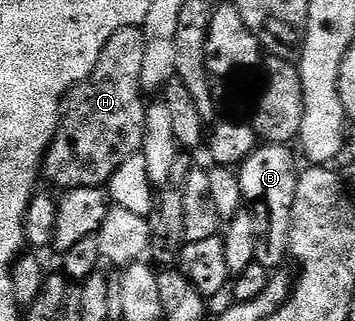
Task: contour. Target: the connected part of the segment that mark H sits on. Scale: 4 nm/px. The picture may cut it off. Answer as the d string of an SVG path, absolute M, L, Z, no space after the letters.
M127 26L118 32L114 32L114 36L110 36L110 40L106 44L106 48L102 48L102 56L98 56L98 65L94 68L94 72L85 82L80 83L75 90L68 91L63 103L62 113L60 115L60 125L56 128L56 135L52 137L52 143L48 145L48 152L44 155L42 163L42 174L45 179L49 178L56 186L61 186L61 191L67 192L78 188L79 186L98 186L103 187L112 177L114 172L118 172L118 168L122 168L122 164L126 160L130 160L130 156L140 153L140 145L144 139L144 111L146 109L145 91L142 89L140 81L142 80L142 63L146 60L146 40L144 39L143 29L139 26Z

